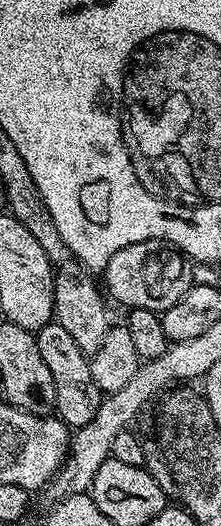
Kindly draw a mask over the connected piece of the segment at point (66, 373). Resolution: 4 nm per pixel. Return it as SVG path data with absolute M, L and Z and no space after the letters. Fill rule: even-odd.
M55 319L42 329L36 330L35 336L39 355L43 355L43 360L51 370L51 379L55 379L56 416L74 430L83 428L87 423L91 423L91 419L95 419L103 396L91 375L89 357L76 346L75 339L71 339L71 335Z

